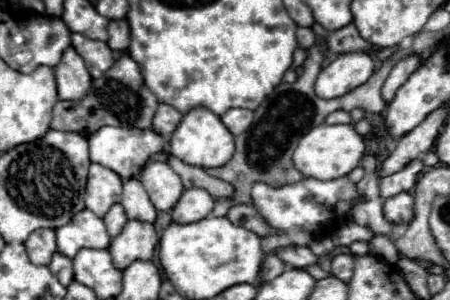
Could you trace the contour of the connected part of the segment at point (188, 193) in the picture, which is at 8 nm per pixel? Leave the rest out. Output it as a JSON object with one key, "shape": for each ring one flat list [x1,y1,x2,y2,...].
{"shape":[[186,189,172,209,172,221,180,225,196,223,200,219,206,219,212,213,214,199,210,197,208,191,202,189]]}

